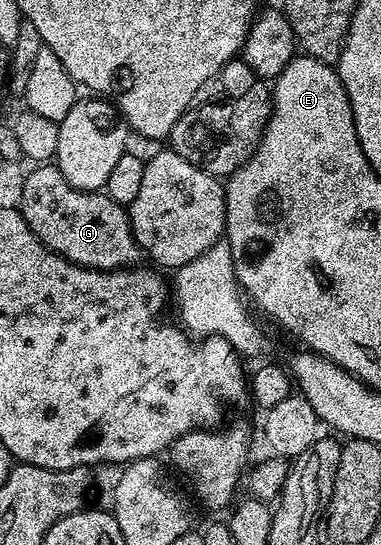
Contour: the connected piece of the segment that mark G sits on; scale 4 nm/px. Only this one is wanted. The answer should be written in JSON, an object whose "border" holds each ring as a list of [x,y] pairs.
{"border":[[[36,164],[31,167],[32,171],[24,178],[24,187],[20,190],[20,202],[18,201],[18,209],[20,215],[26,220],[26,224],[34,232],[34,236],[38,236],[38,240],[49,250],[53,250],[55,254],[62,255],[66,260],[70,260],[79,266],[85,266],[91,270],[126,270],[137,265],[136,262],[142,258],[142,251],[140,246],[136,243],[136,238],[132,234],[132,226],[128,223],[128,212],[125,207],[120,206],[114,200],[110,200],[108,195],[103,192],[94,190],[79,190],[71,186],[66,180],[66,176],[62,176],[60,169],[54,164]]]}

